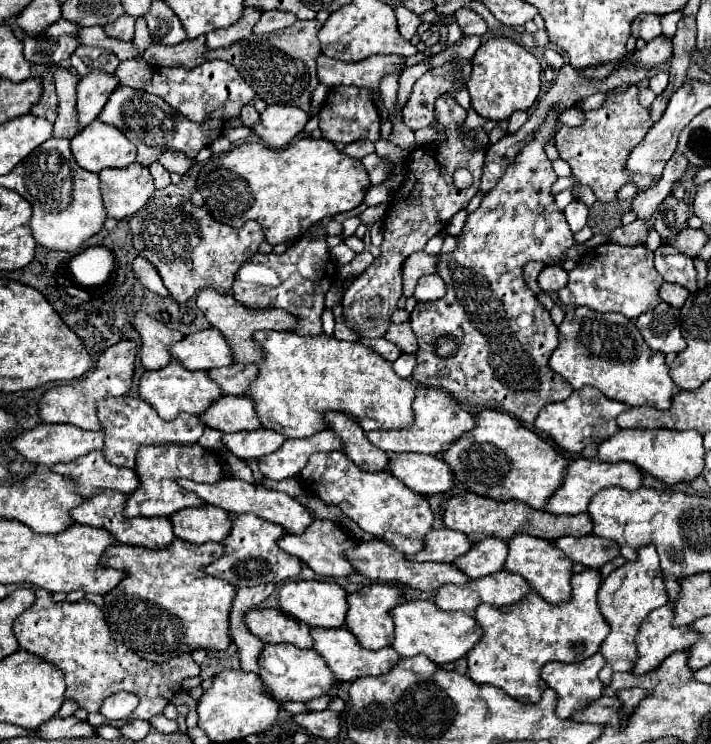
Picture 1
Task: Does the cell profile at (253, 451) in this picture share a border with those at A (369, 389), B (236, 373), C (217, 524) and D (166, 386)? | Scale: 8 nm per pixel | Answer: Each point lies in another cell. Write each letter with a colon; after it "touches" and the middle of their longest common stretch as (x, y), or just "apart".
A: touches (275, 430)
B: apart
C: apart
D: apart

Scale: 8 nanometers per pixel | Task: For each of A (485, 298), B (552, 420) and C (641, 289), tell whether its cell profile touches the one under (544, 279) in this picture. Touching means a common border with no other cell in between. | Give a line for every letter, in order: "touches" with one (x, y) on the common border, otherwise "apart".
A: touches (553, 264)
B: apart
C: touches (566, 284)

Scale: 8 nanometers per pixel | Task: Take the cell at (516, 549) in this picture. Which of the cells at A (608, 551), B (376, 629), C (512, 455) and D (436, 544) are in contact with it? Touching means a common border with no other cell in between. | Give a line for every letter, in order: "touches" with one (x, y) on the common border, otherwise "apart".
A: touches (562, 551)
B: apart
C: apart
D: apart

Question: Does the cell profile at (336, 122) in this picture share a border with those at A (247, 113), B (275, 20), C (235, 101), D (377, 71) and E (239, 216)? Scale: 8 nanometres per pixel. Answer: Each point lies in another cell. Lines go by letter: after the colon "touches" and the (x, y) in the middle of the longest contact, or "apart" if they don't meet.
A: apart
B: apart
C: apart
D: touches (355, 86)
E: touches (332, 142)

